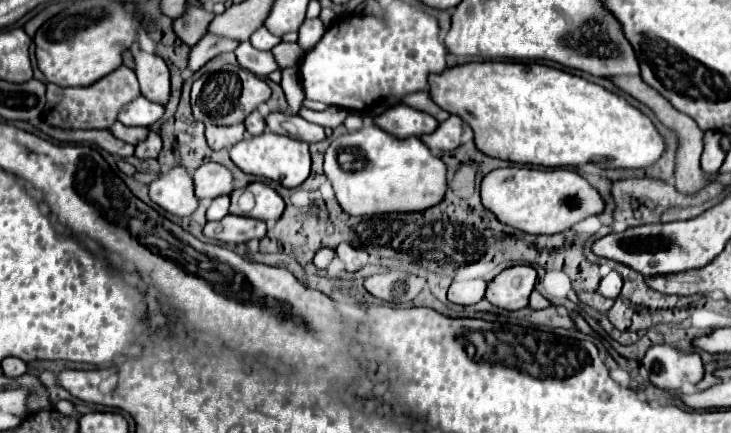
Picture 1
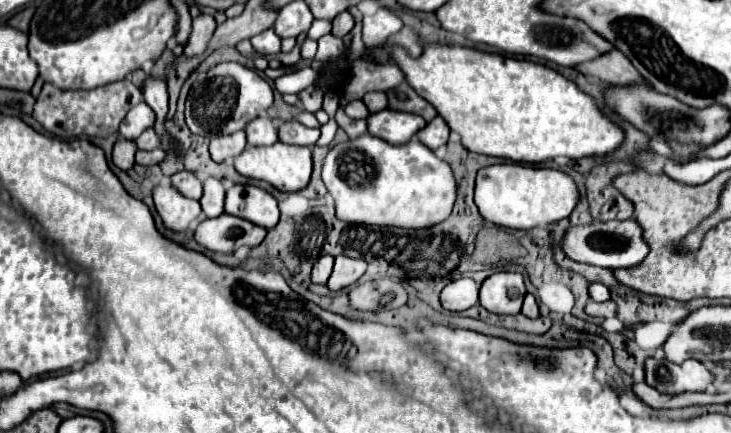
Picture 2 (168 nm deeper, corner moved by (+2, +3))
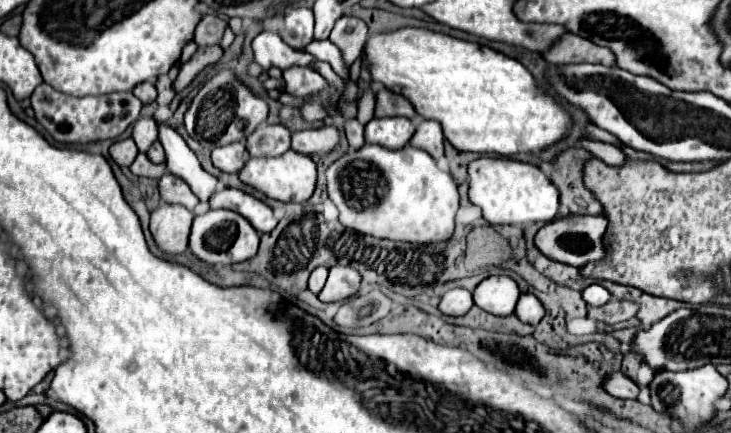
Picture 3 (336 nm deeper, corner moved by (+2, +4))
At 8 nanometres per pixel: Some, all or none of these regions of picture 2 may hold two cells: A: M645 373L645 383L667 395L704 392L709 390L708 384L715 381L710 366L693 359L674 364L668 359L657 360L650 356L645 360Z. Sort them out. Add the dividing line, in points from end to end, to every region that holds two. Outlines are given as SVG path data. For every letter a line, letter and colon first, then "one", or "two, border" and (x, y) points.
A: one

